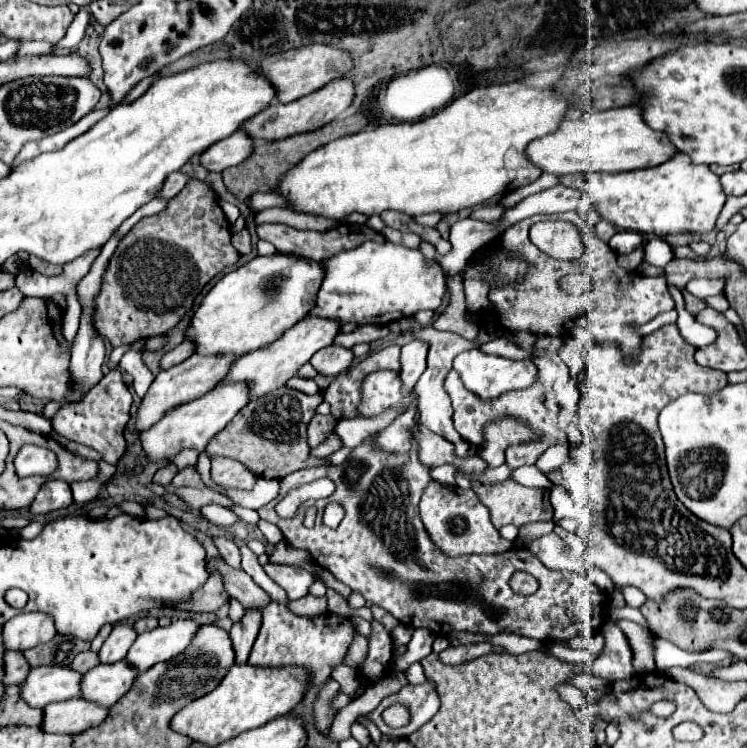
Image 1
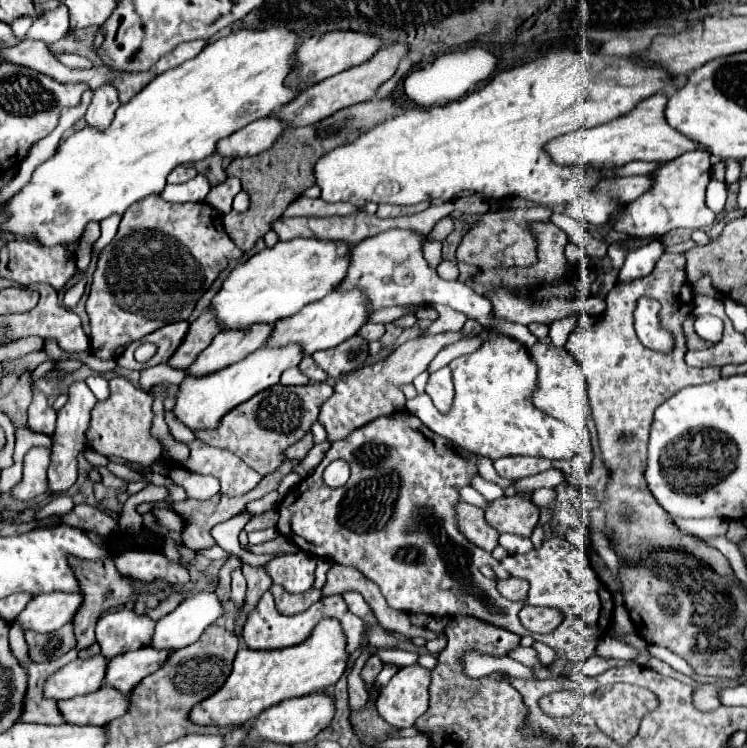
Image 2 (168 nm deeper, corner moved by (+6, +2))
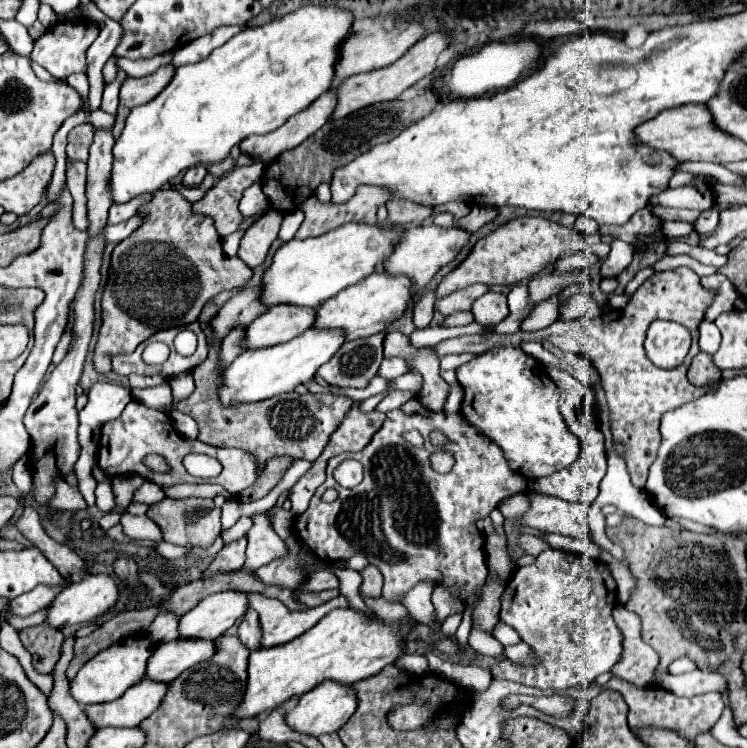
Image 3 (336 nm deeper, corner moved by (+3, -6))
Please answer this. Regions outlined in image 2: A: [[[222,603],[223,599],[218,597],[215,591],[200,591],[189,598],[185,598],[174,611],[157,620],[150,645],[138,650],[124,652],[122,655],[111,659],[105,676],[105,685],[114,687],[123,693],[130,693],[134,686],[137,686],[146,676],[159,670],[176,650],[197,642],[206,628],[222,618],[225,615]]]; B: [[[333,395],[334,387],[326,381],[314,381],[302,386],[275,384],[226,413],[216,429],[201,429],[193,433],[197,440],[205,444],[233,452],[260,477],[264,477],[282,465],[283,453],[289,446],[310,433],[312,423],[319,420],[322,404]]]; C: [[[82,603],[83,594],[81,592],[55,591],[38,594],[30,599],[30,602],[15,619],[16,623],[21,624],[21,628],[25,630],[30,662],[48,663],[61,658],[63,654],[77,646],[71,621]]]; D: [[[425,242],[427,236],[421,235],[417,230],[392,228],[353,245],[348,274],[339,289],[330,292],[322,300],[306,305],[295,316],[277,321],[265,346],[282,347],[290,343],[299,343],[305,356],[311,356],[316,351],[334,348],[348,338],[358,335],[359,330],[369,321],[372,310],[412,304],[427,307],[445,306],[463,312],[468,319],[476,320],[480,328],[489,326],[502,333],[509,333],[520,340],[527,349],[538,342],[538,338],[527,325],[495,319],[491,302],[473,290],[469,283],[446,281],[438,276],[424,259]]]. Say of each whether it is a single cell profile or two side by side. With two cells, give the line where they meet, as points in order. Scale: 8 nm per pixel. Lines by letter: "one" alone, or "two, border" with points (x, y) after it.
A: two, border (148, 645), (158, 648), (173, 648), (175, 650)
B: one
C: two, border (70, 623), (68, 622), (46, 633), (34, 629), (27, 629), (25, 631)
D: two, border (339, 289), (359, 287), (364, 292), (372, 309)

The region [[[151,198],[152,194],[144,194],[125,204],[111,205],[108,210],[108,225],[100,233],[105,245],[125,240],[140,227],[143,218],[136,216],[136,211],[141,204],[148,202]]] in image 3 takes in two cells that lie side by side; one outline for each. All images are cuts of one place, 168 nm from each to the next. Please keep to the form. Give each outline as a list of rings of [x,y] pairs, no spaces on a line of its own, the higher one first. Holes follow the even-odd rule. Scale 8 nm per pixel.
[[[144,194],[125,204],[112,204],[108,210],[108,225],[119,224],[129,220],[129,218],[136,215],[139,206],[144,202],[148,202],[151,198],[152,194]]]
[[[134,215],[123,223],[106,225],[106,228],[100,233],[101,237],[104,239],[105,245],[125,240],[125,238],[132,235],[132,233],[140,227],[142,219],[142,217]]]

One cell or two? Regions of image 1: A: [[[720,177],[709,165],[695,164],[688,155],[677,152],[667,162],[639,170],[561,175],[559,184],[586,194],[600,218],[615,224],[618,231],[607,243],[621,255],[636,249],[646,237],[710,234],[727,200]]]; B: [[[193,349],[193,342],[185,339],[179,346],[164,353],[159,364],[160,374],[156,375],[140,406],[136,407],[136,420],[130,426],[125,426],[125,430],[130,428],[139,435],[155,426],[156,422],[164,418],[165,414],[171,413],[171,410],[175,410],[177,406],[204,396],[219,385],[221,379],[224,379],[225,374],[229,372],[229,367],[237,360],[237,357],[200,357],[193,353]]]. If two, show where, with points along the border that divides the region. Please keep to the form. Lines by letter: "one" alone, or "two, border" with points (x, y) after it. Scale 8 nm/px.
A: two, border (618, 230), (634, 230), (646, 236)
B: two, border (193, 354), (177, 363), (161, 371)

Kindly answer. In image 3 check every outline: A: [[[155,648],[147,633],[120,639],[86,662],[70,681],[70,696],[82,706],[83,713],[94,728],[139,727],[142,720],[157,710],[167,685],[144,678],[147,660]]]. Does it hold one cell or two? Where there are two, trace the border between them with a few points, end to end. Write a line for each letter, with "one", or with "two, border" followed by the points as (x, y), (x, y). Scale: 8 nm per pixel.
A: two, border (143, 678), (130, 685), (120, 695), (110, 701), (88, 704), (82, 707)

